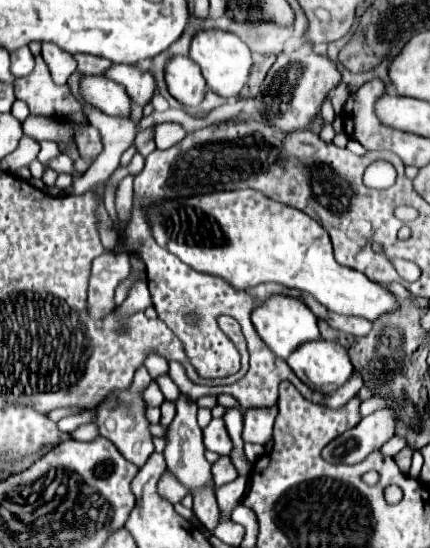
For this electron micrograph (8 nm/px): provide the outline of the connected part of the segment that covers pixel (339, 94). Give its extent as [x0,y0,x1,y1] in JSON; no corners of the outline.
[330,84,350,116]

